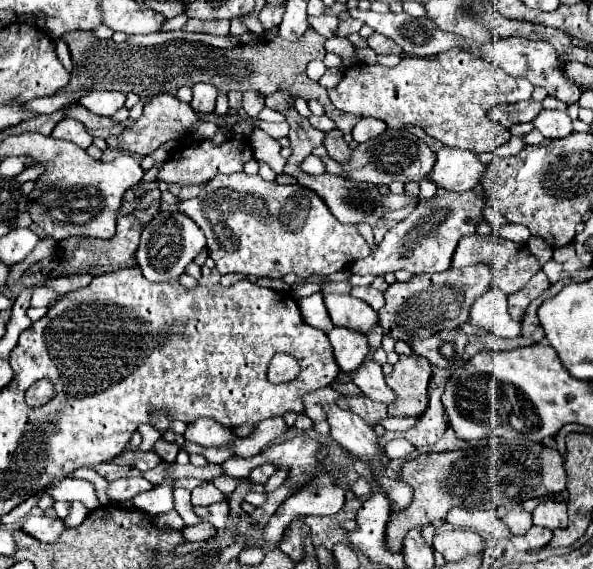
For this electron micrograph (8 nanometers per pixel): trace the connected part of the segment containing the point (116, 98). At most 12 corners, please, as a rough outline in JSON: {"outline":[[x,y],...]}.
{"outline":[[89,91],[79,103],[111,117],[125,105],[121,91]]}

